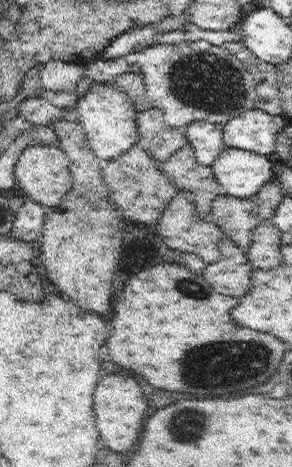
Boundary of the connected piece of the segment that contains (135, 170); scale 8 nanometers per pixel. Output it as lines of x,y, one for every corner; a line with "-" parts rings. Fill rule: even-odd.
138,144
125,154
109,160
102,175
105,175
103,181
109,190
109,197
116,211
119,211
119,216
137,219
141,223
157,223
165,207
169,205
169,201
179,191
160,170
158,162

